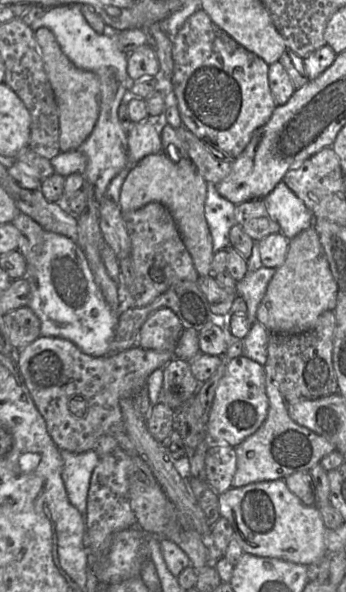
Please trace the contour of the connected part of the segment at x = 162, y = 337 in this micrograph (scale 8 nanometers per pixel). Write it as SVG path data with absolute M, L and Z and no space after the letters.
M159 308L142 325L138 345L143 349L173 351L183 329L179 318L170 308Z

